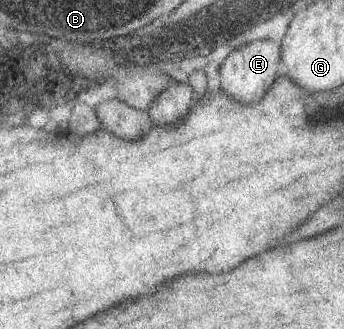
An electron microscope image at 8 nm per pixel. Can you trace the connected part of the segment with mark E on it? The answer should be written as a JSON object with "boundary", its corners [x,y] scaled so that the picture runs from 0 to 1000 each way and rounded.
{"boundary":[[[794,119],[715,131],[701,149],[677,146],[642,201],[642,255],[648,271],[701,313],[753,313],[776,295],[794,258],[826,219],[826,158],[820,131]]]}

